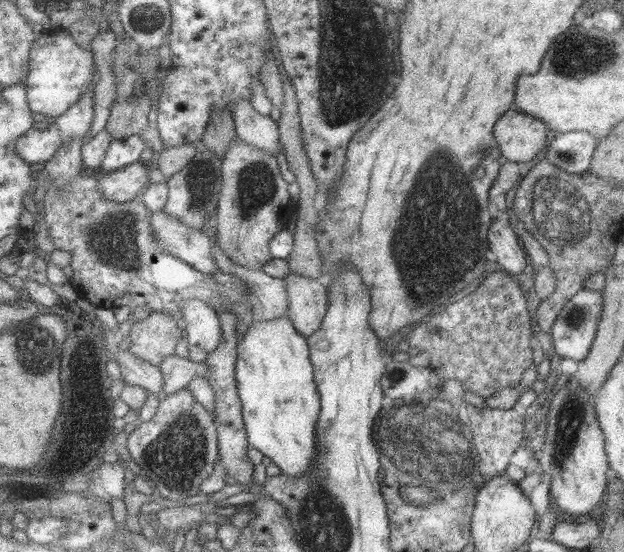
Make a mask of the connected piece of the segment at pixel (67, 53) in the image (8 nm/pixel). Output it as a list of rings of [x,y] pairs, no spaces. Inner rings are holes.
[[[70,31],[44,32],[36,41],[31,55],[29,98],[33,110],[51,121],[63,116],[76,105],[95,83],[97,59],[93,50],[86,49]]]

